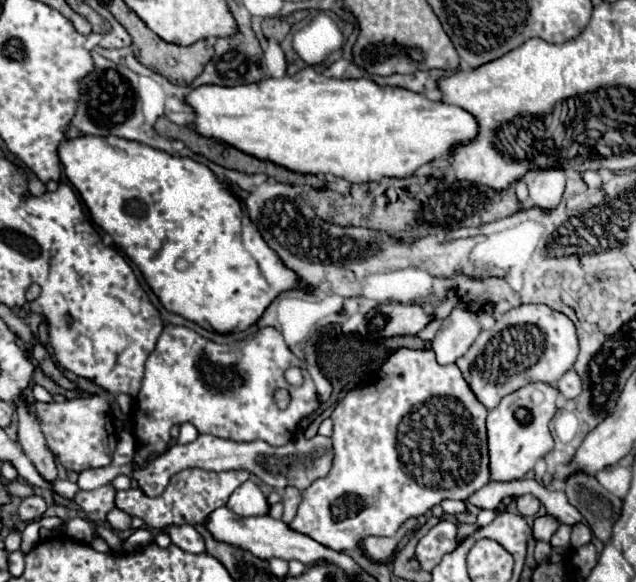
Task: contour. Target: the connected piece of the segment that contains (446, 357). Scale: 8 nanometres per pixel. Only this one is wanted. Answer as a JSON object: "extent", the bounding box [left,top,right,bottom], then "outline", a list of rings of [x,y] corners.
{"extent":[431,300,493,364],"outline":[[[487,300],[477,310],[473,308],[475,306],[469,302],[459,302],[453,312],[441,322],[439,332],[431,342],[439,364],[453,364],[467,352],[467,348],[481,332],[481,314],[491,314],[493,302]]]}

